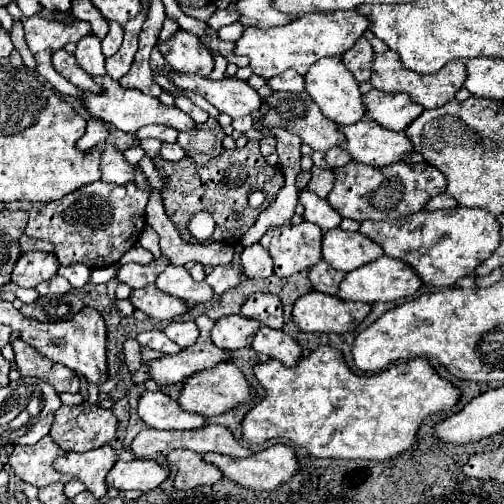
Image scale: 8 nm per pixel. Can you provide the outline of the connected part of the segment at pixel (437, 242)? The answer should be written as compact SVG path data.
M452 208L426 212L420 210L408 218L362 222L360 232L382 246L386 256L406 262L424 286L444 288L456 280L474 274L474 268L492 254L500 242L500 224L482 208Z

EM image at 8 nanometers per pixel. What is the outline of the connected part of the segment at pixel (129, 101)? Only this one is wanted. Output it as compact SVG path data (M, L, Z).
M94 76L94 82L100 82L100 86L104 86L104 90L100 90L100 94L82 92L82 96L78 98L78 102L82 104L82 108L92 118L110 122L118 130L124 130L124 132L132 132L134 134L138 128L142 128L146 124L164 124L164 126L170 126L174 130L192 130L192 128L196 128L196 122L186 112L182 112L176 106L164 106L154 96L148 96L148 94L144 94L140 90L126 90L116 80L112 80L108 76Z

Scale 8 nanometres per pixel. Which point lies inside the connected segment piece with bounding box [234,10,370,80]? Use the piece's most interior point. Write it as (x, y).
(298, 44)

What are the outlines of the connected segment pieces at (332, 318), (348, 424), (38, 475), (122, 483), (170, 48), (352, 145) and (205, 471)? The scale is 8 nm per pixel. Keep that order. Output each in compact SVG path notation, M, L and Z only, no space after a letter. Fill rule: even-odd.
M308 292L294 302L292 318L302 332L334 332L354 330L370 312L368 304L346 302L338 296Z
M318 346L318 348L312 350L308 356L300 356L300 358L298 358L298 364L292 366L292 368L282 366L278 360L258 362L258 364L254 366L254 376L256 376L258 384L262 386L264 396L262 396L260 402L256 402L256 404L246 412L246 416L244 416L244 420L242 420L242 442L246 442L246 444L262 444L262 442L266 442L266 440L270 440L270 438L284 438L284 440L288 440L288 442L292 442L292 444L296 444L296 446L300 446L300 448L306 448L308 454L318 456L318 458L346 458L346 460L348 460L348 458L350 458L350 460L356 460L356 458L366 458L366 460L386 460L386 458L394 458L394 456L398 456L400 452L412 448L412 444L414 444L414 440L416 440L414 434L416 434L420 422L422 422L428 414L436 414L436 412L440 412L440 410L446 410L446 408L454 406L454 404L458 402L458 398L460 398L458 388L454 388L448 380L440 378L440 376L436 374L436 370L428 364L428 360L400 362L400 364L390 366L388 370L384 370L384 372L380 372L380 374L376 374L376 376L356 376L354 372L350 372L350 368L346 366L346 362L342 360L342 352L336 350L336 348L332 348L332 346Z
M44 436L38 444L34 446L14 446L14 452L10 454L10 468L14 474L38 488L50 484L50 482L70 482L74 478L64 476L52 468L52 462L62 456L64 450L52 442L50 436Z
M134 458L130 462L118 460L106 476L106 484L118 490L142 490L148 492L160 486L168 478L168 468L156 464L154 460Z
M178 30L168 42L160 44L166 62L178 72L192 72L208 76L214 70L214 58L202 42L184 30Z
M358 120L350 126L340 126L344 134L344 146L352 160L370 166L388 166L400 162L404 152L412 150L404 132L394 132L378 126L374 120Z
M172 450L166 456L166 464L176 470L174 488L176 490L190 490L204 484L214 484L222 478L222 472L214 466L204 462L198 452L192 450Z

